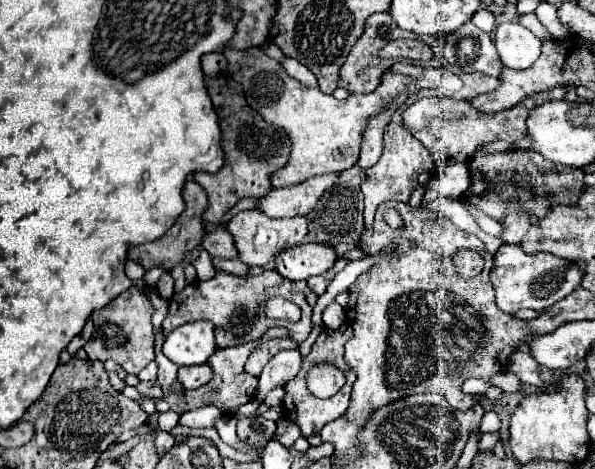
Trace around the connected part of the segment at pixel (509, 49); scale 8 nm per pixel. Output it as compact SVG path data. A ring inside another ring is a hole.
M506 22L496 28L494 44L500 52L500 60L508 68L530 68L540 56L540 40L524 26Z

